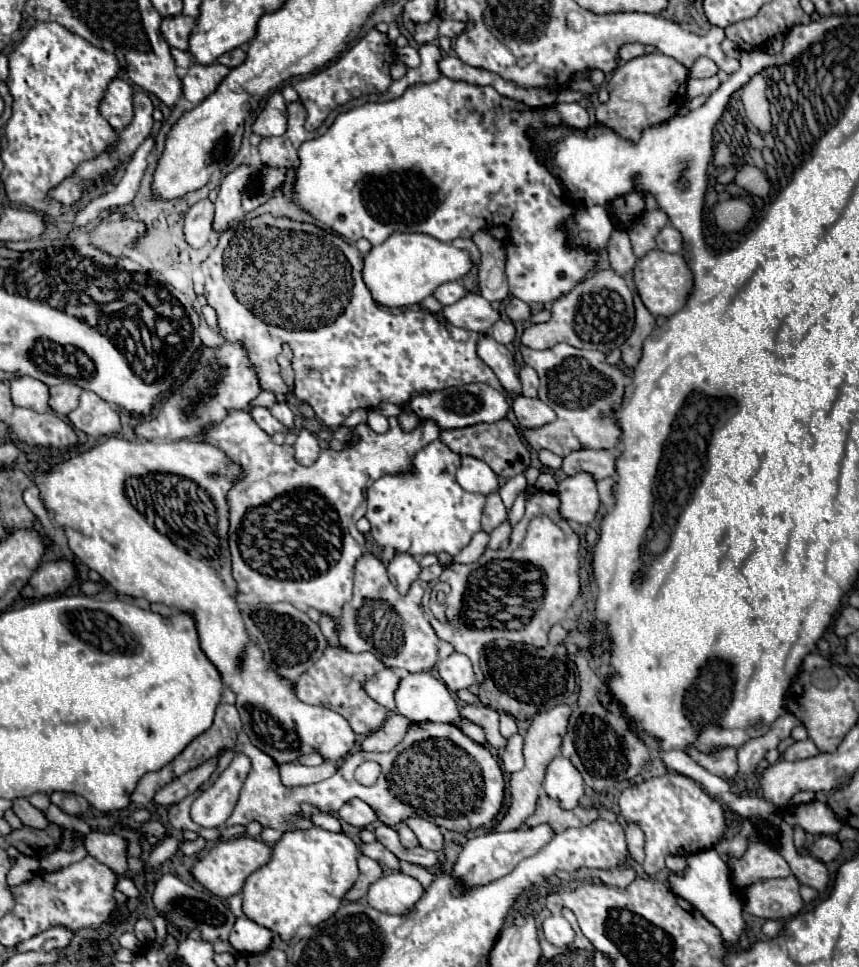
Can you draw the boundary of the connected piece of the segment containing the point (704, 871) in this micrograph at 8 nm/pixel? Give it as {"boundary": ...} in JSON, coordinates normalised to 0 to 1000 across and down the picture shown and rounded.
{"boundary":[[[818,879],[811,883],[802,883],[800,885],[800,898],[795,904],[786,904],[781,902],[776,906],[779,910],[779,918],[797,929],[807,939],[811,939],[830,958],[835,958],[839,962],[839,968],[844,972],[846,978],[856,976],[858,970],[863,968],[863,964],[867,962],[865,956],[865,939],[860,929],[856,927],[856,920],[852,914],[849,914],[849,898],[846,891],[835,883],[835,879]]]}

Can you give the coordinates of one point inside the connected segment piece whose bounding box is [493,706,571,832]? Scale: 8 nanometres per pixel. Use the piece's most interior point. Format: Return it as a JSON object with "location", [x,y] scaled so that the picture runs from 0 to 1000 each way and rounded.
{"location":[632,764]}

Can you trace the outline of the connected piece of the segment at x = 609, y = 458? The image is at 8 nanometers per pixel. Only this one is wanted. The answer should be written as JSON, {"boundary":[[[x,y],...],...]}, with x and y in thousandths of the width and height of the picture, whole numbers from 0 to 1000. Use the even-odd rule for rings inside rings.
{"boundary":[[[669,465],[655,474],[653,486],[660,492],[686,488],[690,496],[700,496],[716,490],[716,472],[709,465]]]}

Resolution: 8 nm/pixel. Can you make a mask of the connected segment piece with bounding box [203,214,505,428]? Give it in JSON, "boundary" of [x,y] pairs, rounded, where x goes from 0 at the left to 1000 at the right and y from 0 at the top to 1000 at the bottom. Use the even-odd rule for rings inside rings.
{"boundary":[[[304,221],[283,228],[257,242],[250,261],[236,271],[239,308],[253,323],[255,341],[262,354],[278,354],[288,362],[306,403],[318,407],[334,405],[325,387],[322,368],[327,366],[329,356],[336,356],[341,364],[343,410],[355,414],[383,443],[397,441],[416,422],[432,424],[444,416],[467,420],[488,405],[548,395],[565,395],[572,401],[588,405],[581,391],[553,364],[553,356],[562,345],[525,337],[513,327],[497,321],[444,319],[432,308],[432,302],[420,287],[420,277],[423,265],[385,238],[362,232],[362,240],[357,240],[350,230]]]}

